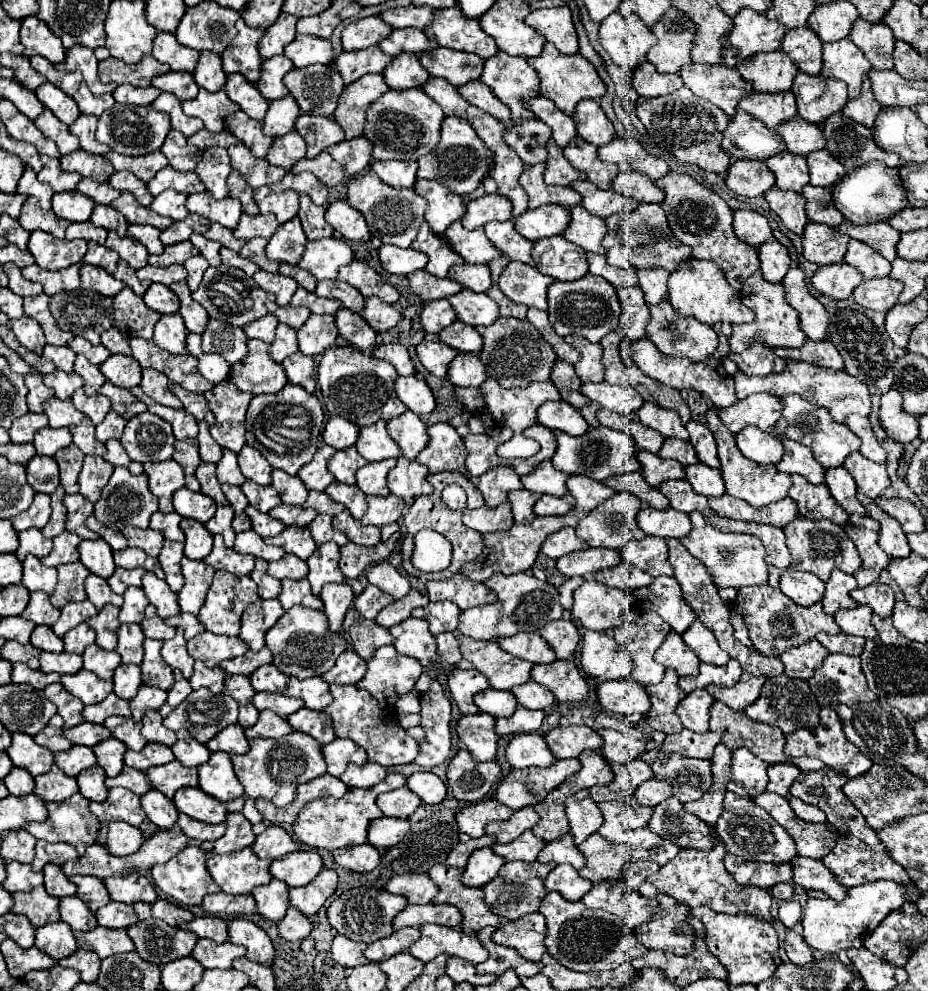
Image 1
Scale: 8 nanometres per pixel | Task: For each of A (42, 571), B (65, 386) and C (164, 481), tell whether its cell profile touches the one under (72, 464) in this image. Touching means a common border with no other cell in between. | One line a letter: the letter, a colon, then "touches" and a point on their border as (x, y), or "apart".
A: apart
B: apart
C: apart

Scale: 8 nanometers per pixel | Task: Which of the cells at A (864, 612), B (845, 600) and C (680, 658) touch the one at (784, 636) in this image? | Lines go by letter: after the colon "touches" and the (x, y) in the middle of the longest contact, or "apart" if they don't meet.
A: touches (837, 623)
B: touches (824, 610)
C: apart

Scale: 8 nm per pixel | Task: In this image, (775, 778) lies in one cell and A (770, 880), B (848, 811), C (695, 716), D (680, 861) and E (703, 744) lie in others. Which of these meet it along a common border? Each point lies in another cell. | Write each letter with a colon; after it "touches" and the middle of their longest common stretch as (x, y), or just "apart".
A: apart
B: touches (792, 782)
C: apart
D: apart
E: apart

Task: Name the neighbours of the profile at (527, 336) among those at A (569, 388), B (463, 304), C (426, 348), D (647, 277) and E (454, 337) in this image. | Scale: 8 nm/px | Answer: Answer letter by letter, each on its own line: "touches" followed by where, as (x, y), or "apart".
A: touches (550, 369)
B: touches (488, 325)
C: apart
D: apart
E: touches (482, 340)

